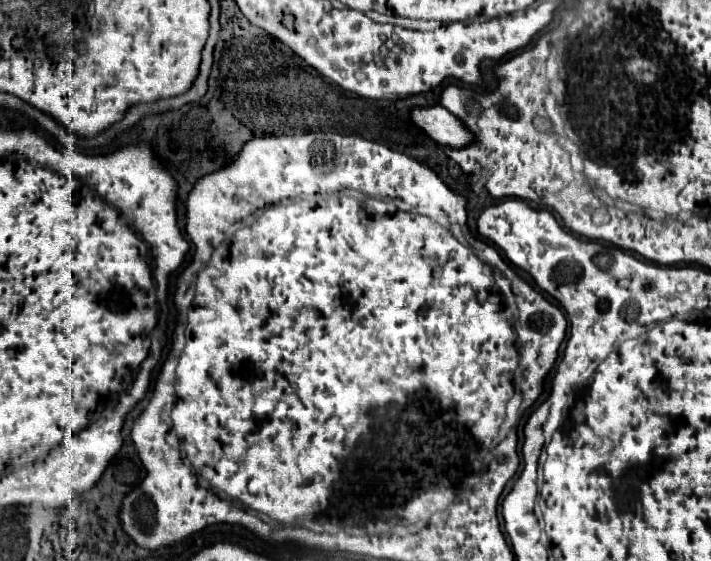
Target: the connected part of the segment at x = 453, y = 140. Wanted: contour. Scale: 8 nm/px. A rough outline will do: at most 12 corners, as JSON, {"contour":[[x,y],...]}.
{"contour":[[415,106],[411,122],[439,144],[461,148],[471,132],[441,106]]}

